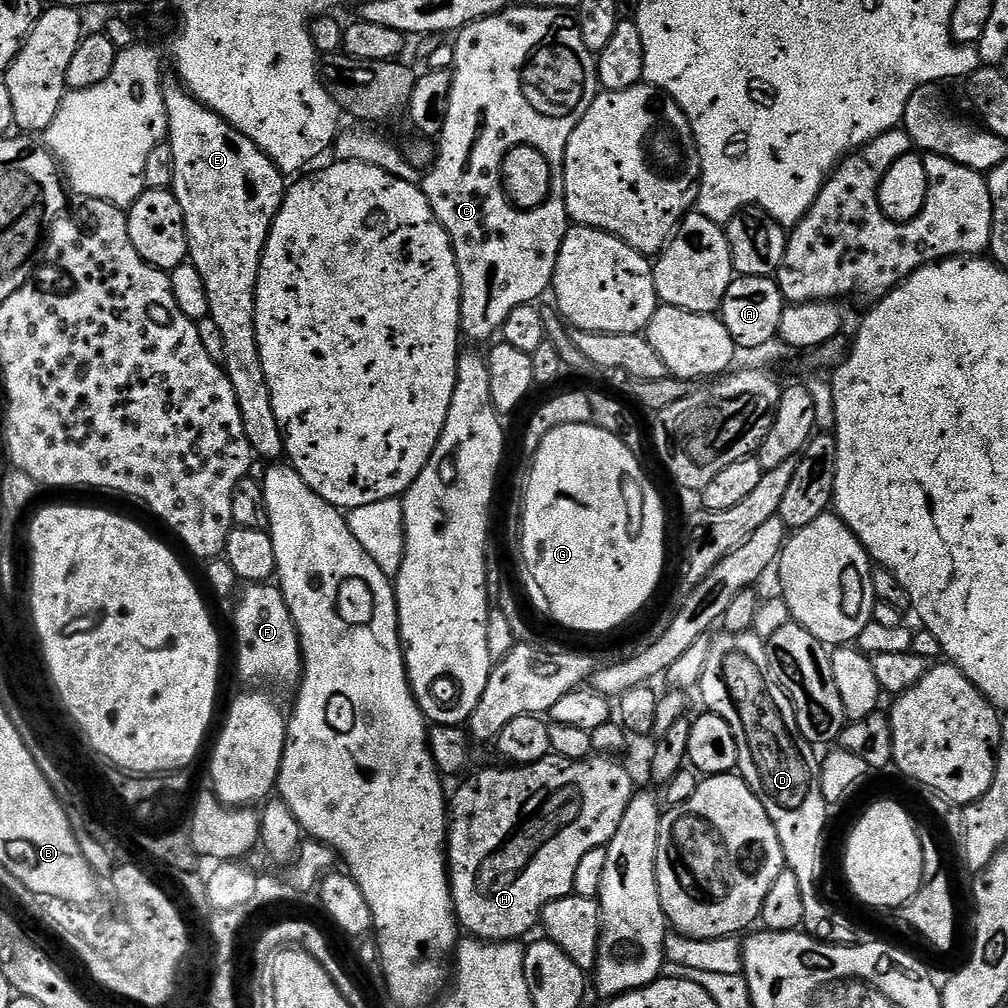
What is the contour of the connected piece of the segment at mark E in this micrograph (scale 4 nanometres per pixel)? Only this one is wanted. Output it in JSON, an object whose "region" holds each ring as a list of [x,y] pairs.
{"region":[[[165,79],[162,91],[168,115],[166,143],[174,150],[174,182],[170,191],[178,198],[178,206],[182,206],[190,262],[198,274],[202,274],[202,282],[206,282],[206,298],[210,298],[209,317],[222,334],[222,367],[234,386],[234,398],[242,414],[242,430],[246,430],[253,453],[264,461],[276,462],[279,456],[281,459],[285,455],[284,439],[278,418],[274,418],[274,406],[270,402],[270,390],[256,341],[256,283],[272,223],[284,201],[285,177],[258,145],[227,124],[218,113],[211,112],[179,79]]]}

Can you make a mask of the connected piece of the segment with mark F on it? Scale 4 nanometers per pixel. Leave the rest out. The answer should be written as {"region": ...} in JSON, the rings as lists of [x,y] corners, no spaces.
{"region":[[[275,583],[267,584],[250,584],[243,589],[245,592],[239,593],[240,601],[236,604],[236,668],[240,671],[240,676],[245,680],[248,686],[268,686],[264,684],[277,684],[280,688],[295,689],[300,683],[300,677],[304,674],[304,656],[300,652],[300,635],[294,626],[294,618],[290,614],[290,610],[286,606],[286,598],[282,594],[282,590]]]}

